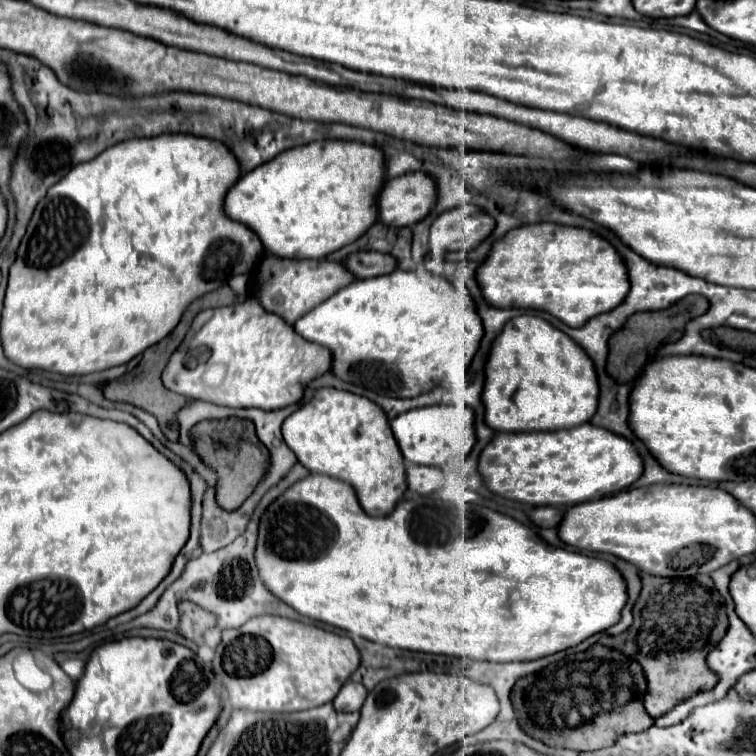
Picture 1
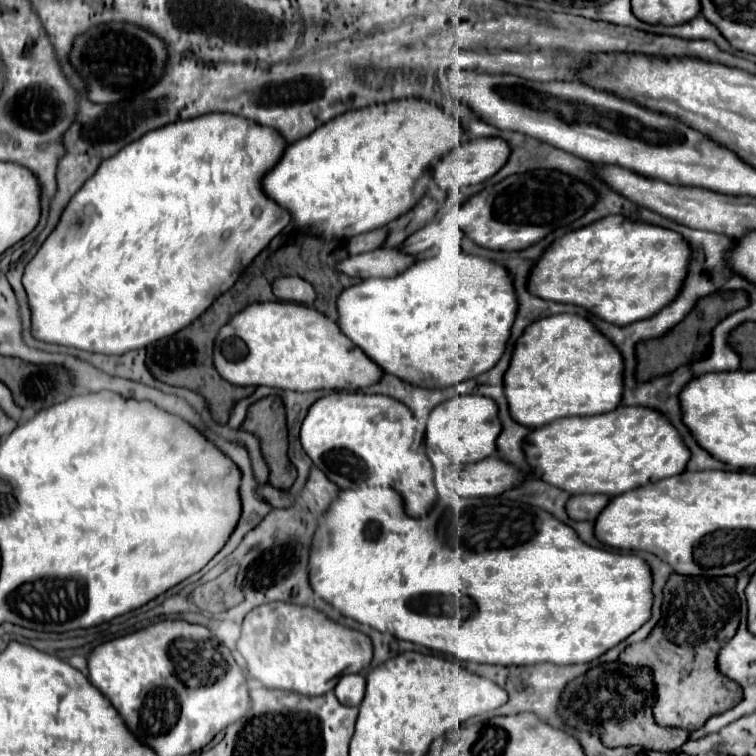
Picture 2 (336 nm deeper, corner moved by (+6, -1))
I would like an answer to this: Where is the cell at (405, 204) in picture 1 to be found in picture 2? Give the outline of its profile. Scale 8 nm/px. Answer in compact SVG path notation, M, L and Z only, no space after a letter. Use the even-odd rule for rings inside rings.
M474 138L474 140L468 140L466 146L454 148L446 158L442 158L442 162L438 162L434 166L432 184L452 192L452 190L462 188L466 184L484 182L486 178L494 176L508 162L508 158L510 158L510 146L502 138Z

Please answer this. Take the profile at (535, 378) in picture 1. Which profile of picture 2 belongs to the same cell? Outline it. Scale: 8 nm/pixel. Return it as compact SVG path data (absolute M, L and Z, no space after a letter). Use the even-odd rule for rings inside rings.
M556 314L542 320L536 320L526 328L526 332L518 338L510 368L504 374L504 390L510 404L510 414L516 422L528 428L540 428L558 418L566 416L590 416L590 414L606 414L620 406L622 390L624 390L624 364L622 354L594 324L578 314Z

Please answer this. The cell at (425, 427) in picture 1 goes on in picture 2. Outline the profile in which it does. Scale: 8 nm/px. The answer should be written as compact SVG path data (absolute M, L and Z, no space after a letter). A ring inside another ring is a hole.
M456 394L452 400L436 406L426 422L426 448L432 462L468 464L478 462L496 452L496 438L502 432L498 418L498 406L486 396L462 396Z

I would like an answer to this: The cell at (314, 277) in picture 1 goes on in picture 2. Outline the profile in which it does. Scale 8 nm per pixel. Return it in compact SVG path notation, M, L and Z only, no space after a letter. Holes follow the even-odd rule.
M376 248L358 256L350 256L340 262L338 270L348 276L372 278L372 276L394 276L414 264L414 256L404 254L400 248Z

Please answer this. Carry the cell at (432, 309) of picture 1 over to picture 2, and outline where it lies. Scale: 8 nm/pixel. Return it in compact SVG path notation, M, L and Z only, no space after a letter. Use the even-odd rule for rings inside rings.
M456 252L452 256L434 256L434 258L426 258L426 260L418 260L416 264L412 264L406 272L392 276L392 278L368 278L356 286L346 288L340 298L338 298L338 312L340 312L340 320L338 326L342 328L342 332L354 340L354 344L358 348L362 348L386 374L394 374L414 386L422 386L422 388L448 388L452 384L470 380L474 376L480 376L482 372L488 372L504 354L506 350L506 342L510 340L510 328L514 324L514 316L518 312L518 298L514 296L514 284L510 280L512 272L508 268L504 268L500 262L488 260L488 258L480 258L480 256L472 256L472 254L464 254L464 252Z

